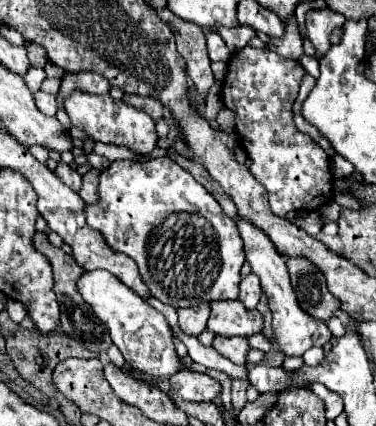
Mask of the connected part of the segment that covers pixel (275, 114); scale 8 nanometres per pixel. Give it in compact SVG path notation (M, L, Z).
M246 45L230 57L224 77L222 101L236 113L236 133L252 159L250 173L266 187L270 209L280 217L292 211L318 211L332 197L328 155L308 135L302 135L292 121L292 103L298 97L304 73L294 59Z

